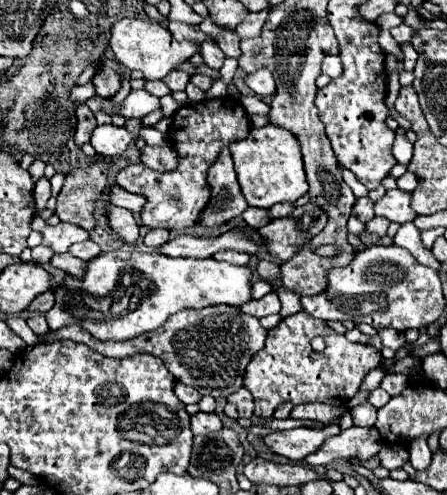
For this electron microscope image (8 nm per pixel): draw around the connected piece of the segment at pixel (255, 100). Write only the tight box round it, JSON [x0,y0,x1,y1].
[240,95,270,117]

